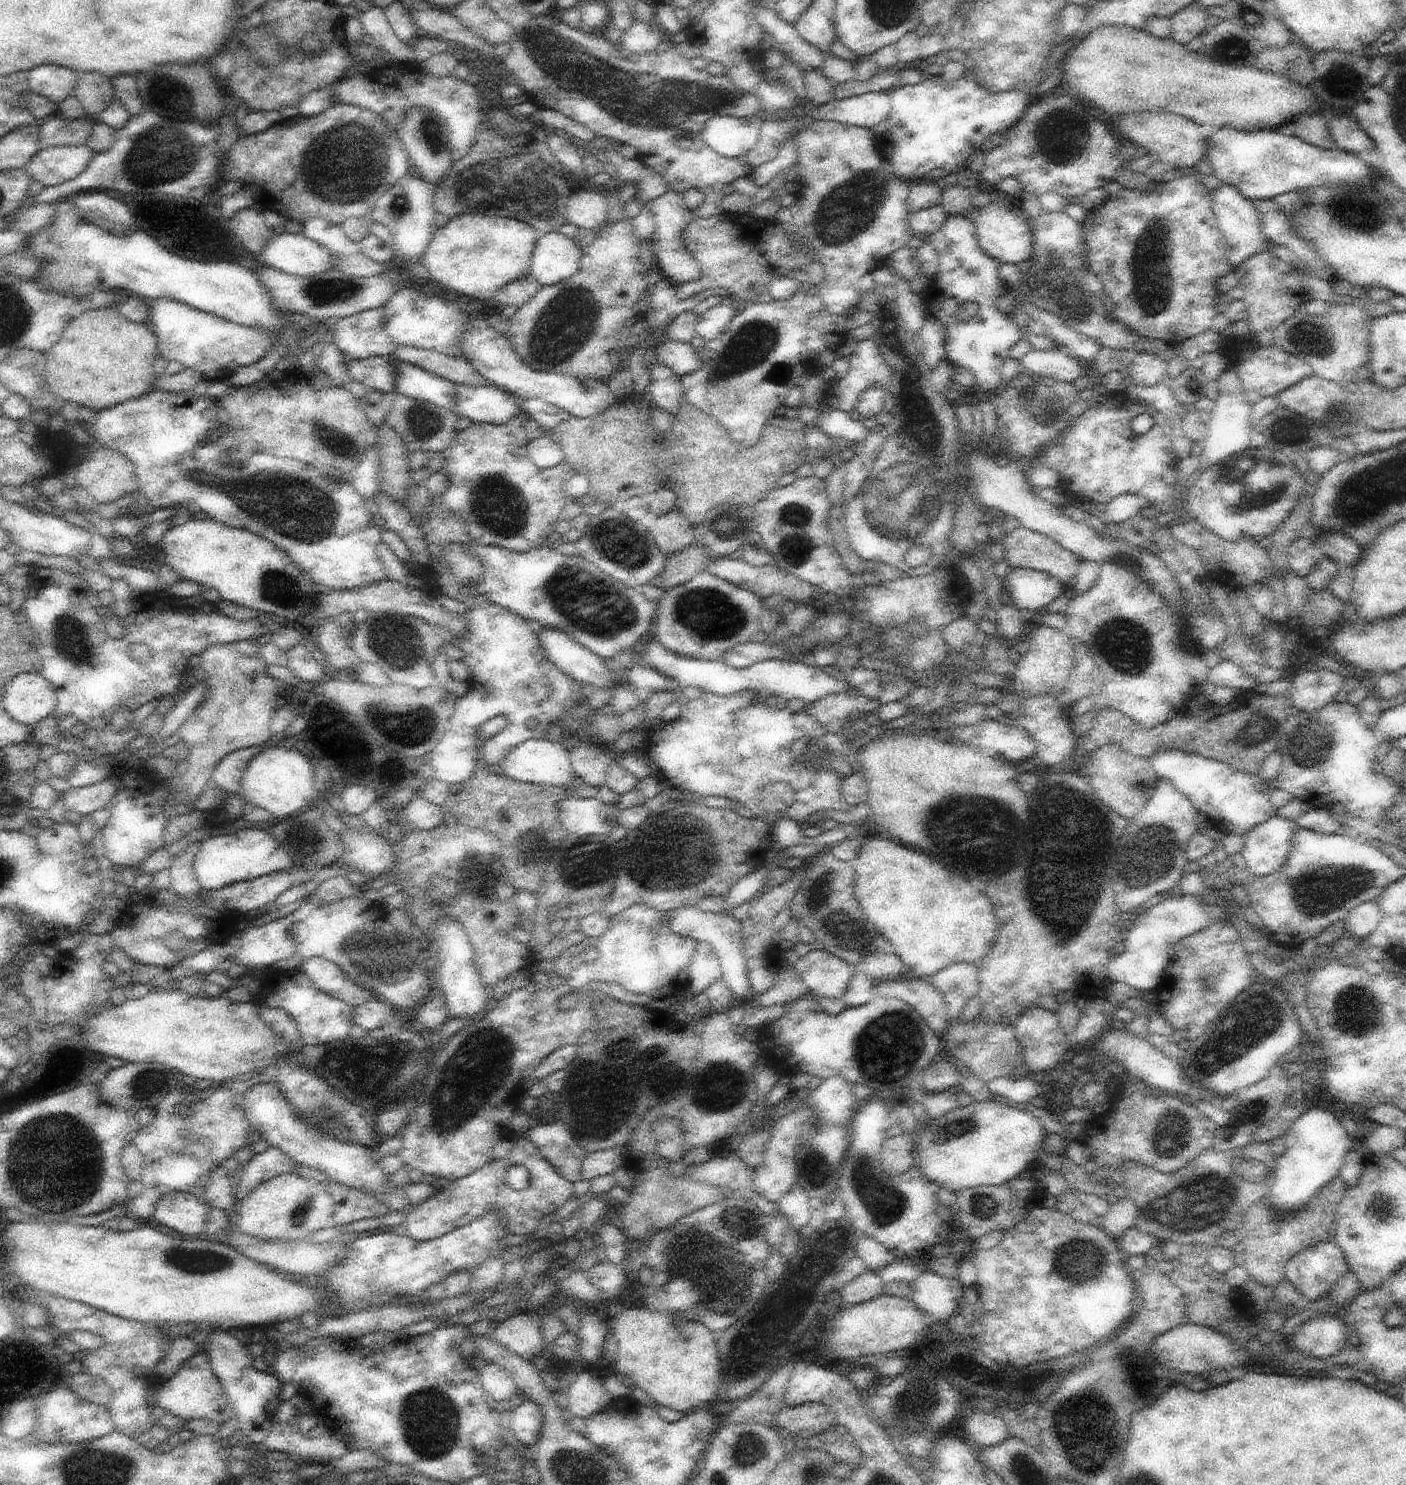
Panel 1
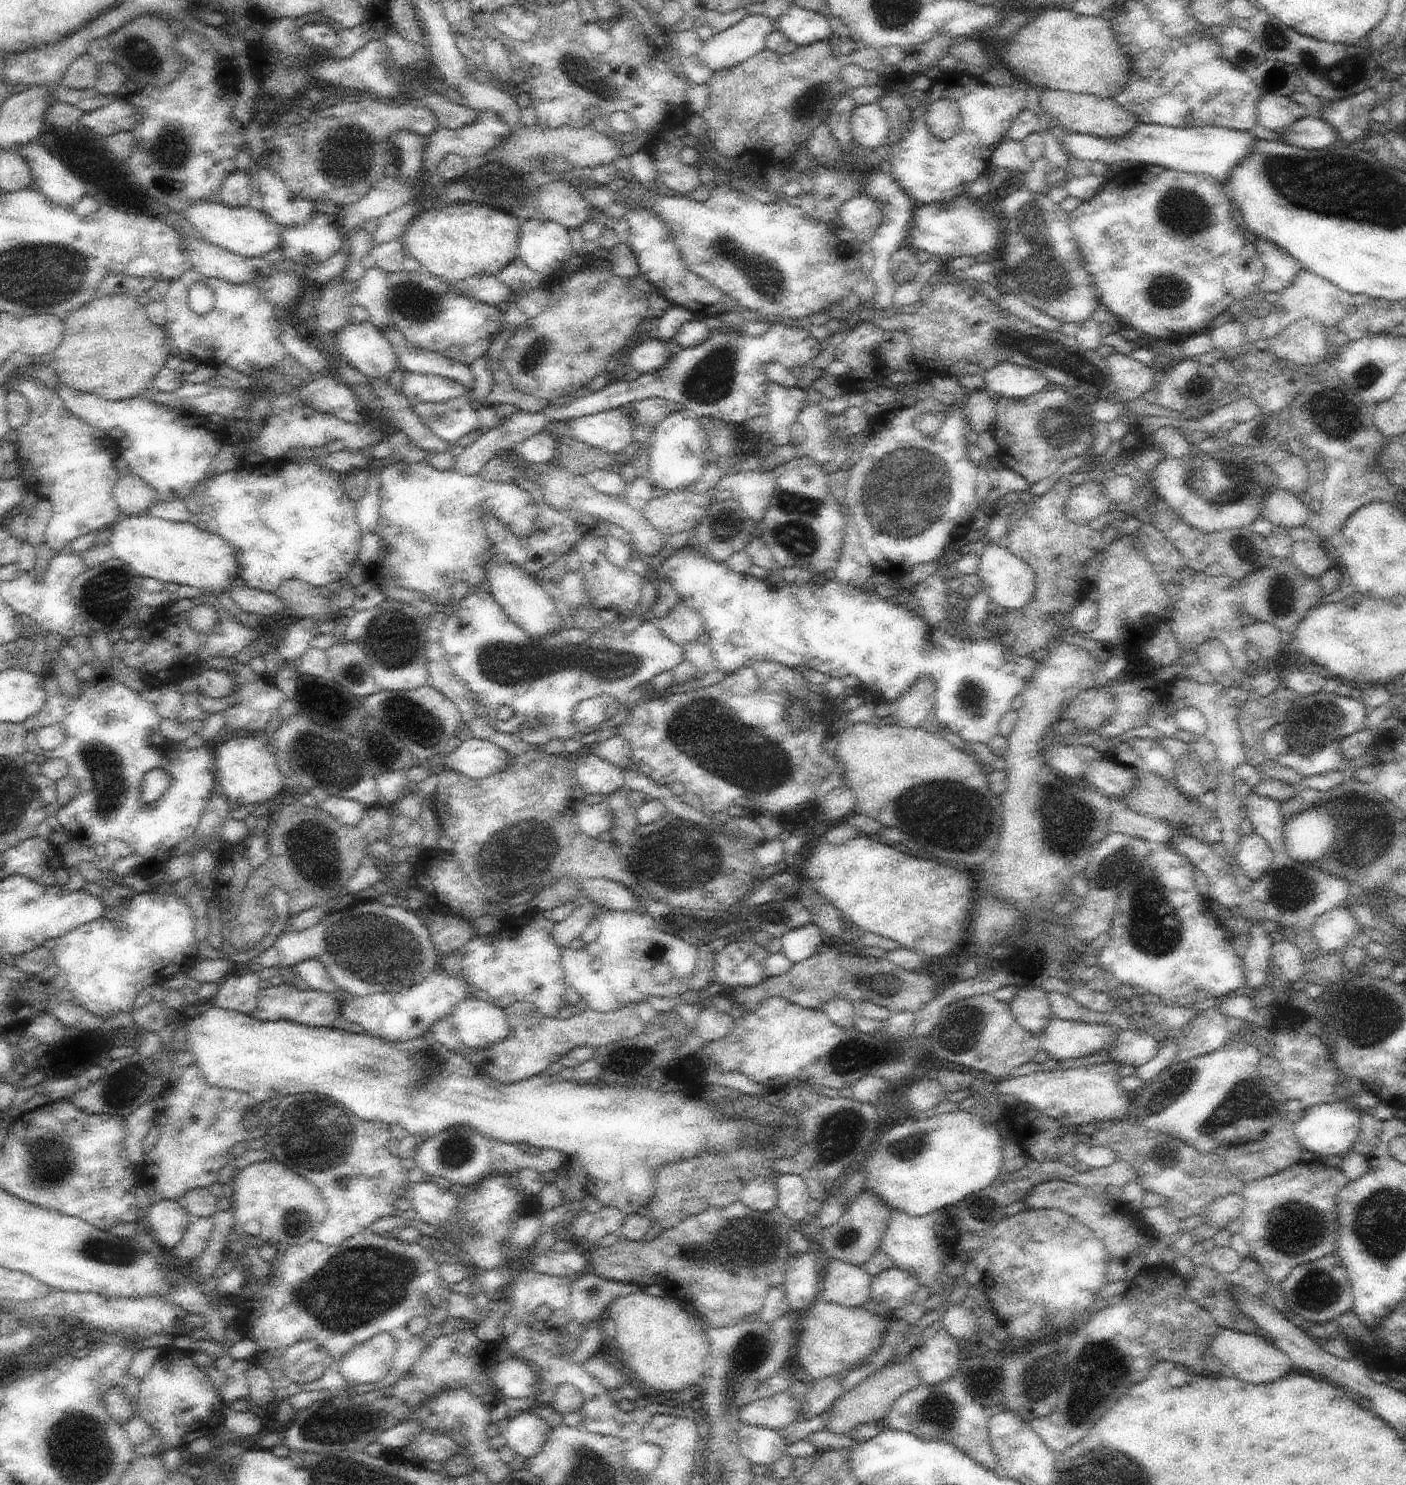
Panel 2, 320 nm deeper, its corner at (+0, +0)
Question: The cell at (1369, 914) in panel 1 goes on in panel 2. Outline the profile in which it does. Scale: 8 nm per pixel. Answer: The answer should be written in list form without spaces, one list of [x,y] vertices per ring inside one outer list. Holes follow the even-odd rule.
[[[1340,906],[1321,914],[1312,925],[1311,931],[1313,937],[1320,942],[1320,948],[1326,952],[1334,952],[1336,948],[1344,948],[1349,940],[1354,938],[1354,935],[1364,929],[1350,912],[1350,907]]]

